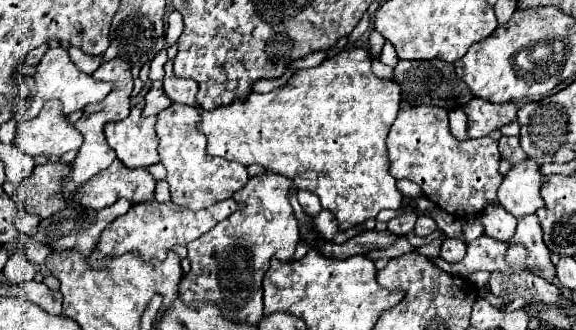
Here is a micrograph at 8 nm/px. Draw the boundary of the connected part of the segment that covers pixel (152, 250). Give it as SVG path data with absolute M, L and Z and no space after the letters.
M227 198L227 200L223 200L223 202L215 204L215 206L209 206L205 210L197 210L197 212L187 210L183 206L175 206L171 200L169 202L151 200L151 202L135 204L125 216L117 218L115 222L111 222L103 230L95 252L89 256L91 266L99 268L99 266L105 264L103 262L105 256L109 256L109 258L111 256L121 256L121 254L131 252L131 250L137 250L143 260L147 260L147 258L165 258L167 252L171 250L171 246L189 244L191 240L195 240L201 234L209 232L217 222L231 216L237 208L239 208L239 204L233 198Z

